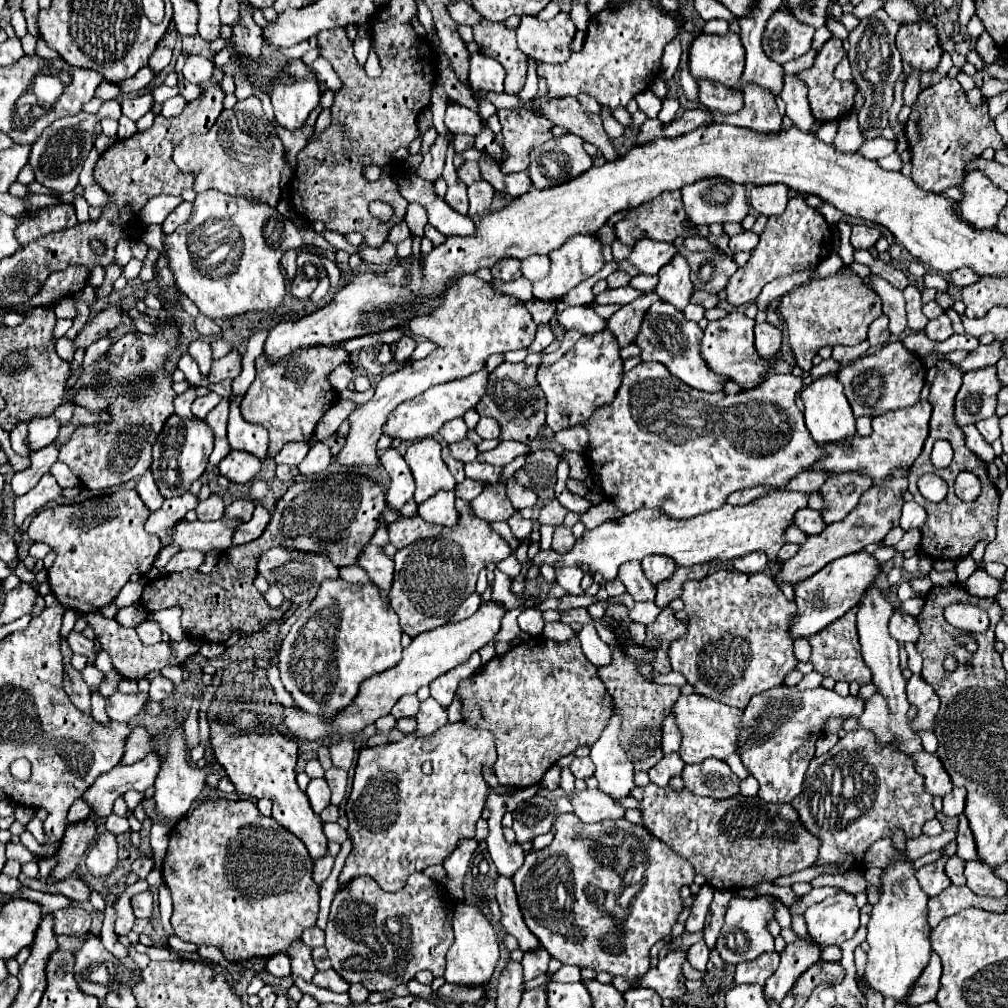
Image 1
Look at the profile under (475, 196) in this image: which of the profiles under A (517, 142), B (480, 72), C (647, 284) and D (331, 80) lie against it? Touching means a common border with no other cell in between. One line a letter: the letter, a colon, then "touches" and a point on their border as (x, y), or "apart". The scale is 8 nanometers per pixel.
A: apart
B: apart
C: apart
D: apart

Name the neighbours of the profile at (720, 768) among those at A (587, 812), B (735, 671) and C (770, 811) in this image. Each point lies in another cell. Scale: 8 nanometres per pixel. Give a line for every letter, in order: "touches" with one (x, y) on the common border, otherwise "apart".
A: apart
B: apart
C: touches (709, 796)

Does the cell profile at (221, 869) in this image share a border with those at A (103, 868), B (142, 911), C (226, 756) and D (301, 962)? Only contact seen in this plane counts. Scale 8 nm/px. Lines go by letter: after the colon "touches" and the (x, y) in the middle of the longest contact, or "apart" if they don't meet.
A: apart
B: apart
C: touches (294, 834)
D: touches (290, 943)

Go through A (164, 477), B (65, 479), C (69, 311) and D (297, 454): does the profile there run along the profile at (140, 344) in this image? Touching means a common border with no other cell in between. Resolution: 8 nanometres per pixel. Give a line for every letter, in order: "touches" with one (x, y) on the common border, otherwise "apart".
A: touches (157, 438)
B: touches (72, 472)
C: apart
D: apart

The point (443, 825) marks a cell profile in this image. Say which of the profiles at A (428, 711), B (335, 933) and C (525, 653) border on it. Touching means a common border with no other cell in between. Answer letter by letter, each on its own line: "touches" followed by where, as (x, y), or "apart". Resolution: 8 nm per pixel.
A: touches (431, 734)
B: touches (379, 885)
C: touches (490, 732)

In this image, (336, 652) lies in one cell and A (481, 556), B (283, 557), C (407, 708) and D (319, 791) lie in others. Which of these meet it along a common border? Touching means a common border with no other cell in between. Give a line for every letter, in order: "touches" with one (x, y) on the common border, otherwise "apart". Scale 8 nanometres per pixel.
A: touches (398, 617)
B: touches (320, 583)
C: apart
D: apart

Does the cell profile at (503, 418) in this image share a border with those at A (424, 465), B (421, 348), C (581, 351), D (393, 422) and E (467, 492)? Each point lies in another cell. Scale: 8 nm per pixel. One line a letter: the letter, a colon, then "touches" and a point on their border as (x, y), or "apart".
A: apart
B: apart
C: touches (543, 393)
D: touches (484, 393)
E: apart

